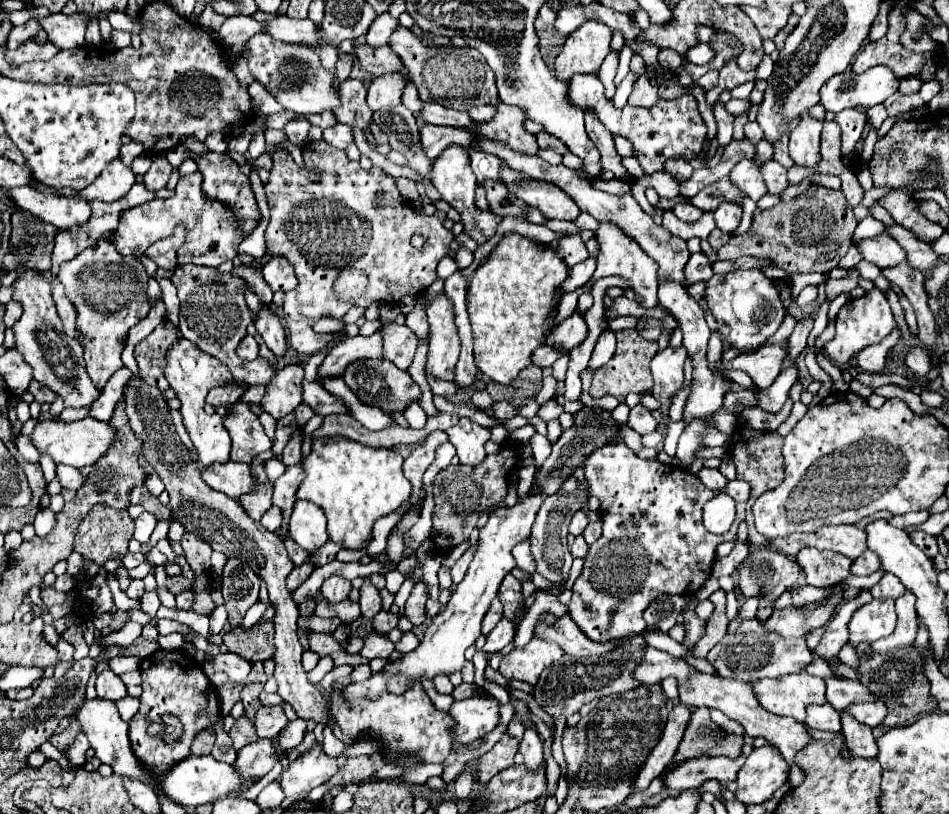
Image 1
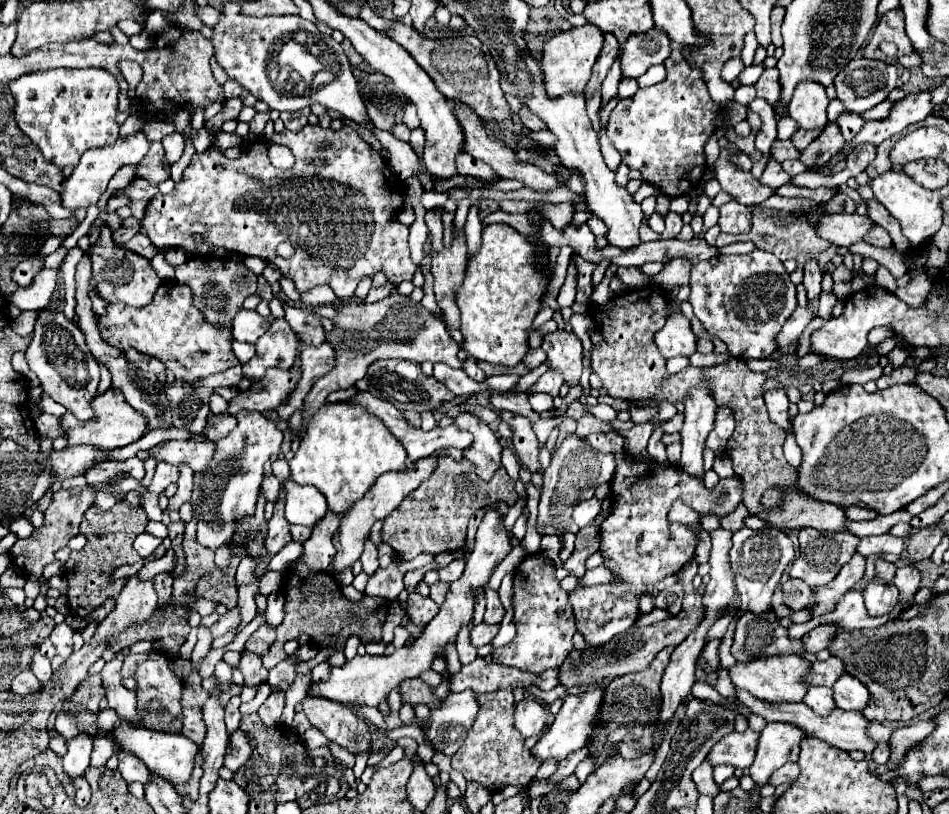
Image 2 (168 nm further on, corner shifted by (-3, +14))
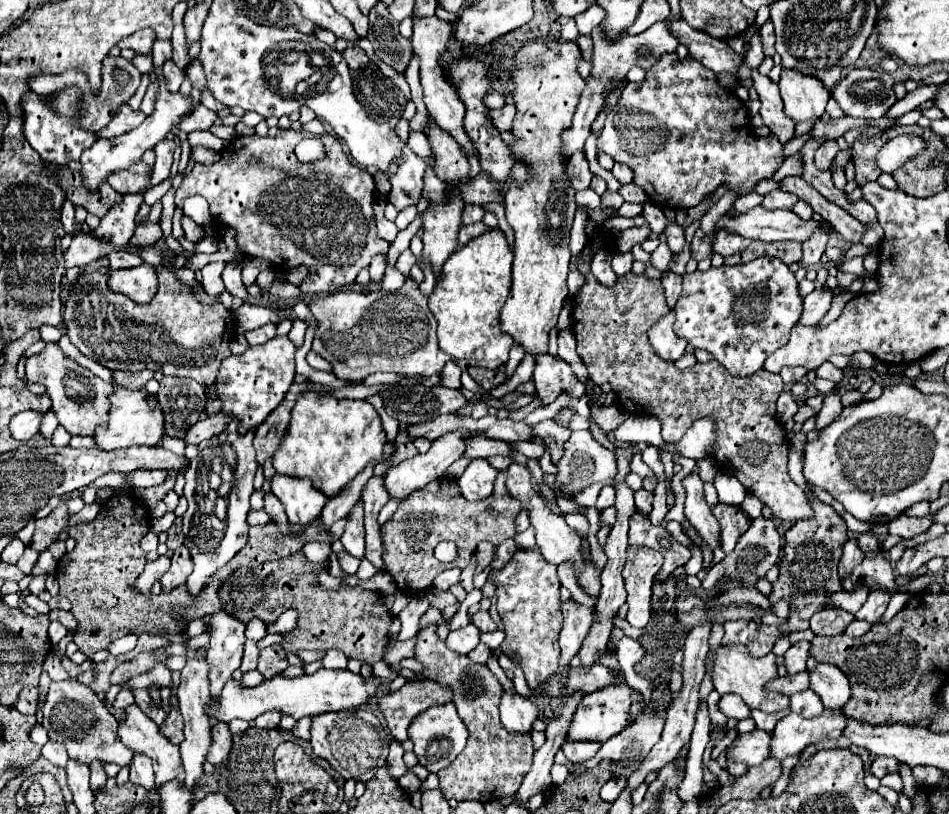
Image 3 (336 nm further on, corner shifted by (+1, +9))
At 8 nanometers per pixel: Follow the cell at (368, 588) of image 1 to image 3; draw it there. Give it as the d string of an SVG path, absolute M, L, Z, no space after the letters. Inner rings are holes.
M360 505L352 507L350 521L348 521L340 541L350 555L364 559L364 513L362 513Z

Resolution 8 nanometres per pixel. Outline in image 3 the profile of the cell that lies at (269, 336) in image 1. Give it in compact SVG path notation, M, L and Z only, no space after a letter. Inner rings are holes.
M278 335L264 345L248 347L242 355L230 355L220 365L220 375L216 379L218 399L224 401L222 411L232 413L240 421L240 433L256 429L272 409L276 409L288 387L294 381L294 353L296 345L286 337Z

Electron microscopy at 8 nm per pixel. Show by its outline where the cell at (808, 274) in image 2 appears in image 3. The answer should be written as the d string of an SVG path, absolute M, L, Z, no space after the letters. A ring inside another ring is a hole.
M816 231L816 233L804 243L804 257L802 257L804 267L810 267L810 265L820 263L820 257L824 255L824 249L826 249L826 241L828 241L828 235L822 233L822 231Z

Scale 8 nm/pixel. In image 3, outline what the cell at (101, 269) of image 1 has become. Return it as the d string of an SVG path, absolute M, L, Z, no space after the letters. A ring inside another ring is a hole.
M140 265L132 269L110 269L108 287L116 293L132 297L138 305L146 305L158 291L158 277L152 265Z

